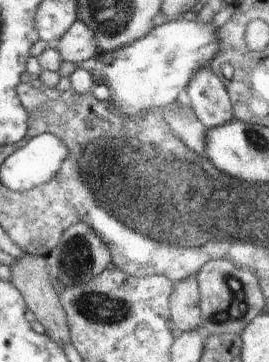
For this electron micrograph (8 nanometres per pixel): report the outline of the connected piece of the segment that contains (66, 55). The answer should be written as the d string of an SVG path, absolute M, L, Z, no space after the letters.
M76 21L55 44L61 60L77 65L78 62L97 57L97 44L83 22Z

